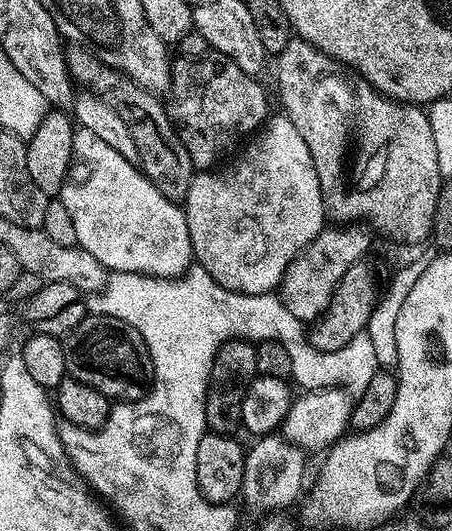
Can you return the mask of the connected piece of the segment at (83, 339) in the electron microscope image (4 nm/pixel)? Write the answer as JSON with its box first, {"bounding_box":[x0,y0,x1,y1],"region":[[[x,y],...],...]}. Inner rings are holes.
{"bounding_box":[63,313,153,401],"region":[[[100,313],[86,314],[79,325],[70,331],[63,339],[65,345],[65,360],[67,361],[67,372],[72,378],[83,381],[99,389],[111,401],[132,401],[141,399],[148,391],[153,390],[153,362],[151,353],[147,349],[147,341],[127,321],[119,321],[110,315]]]}

